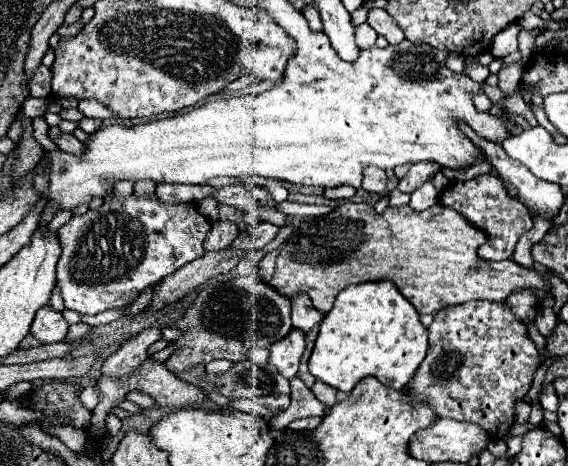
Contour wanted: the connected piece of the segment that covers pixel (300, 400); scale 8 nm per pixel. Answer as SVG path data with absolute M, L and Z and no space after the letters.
M292 378L291 386L291 404L282 414L278 414L274 420L270 420L270 428L272 430L282 430L286 428L290 422L307 418L311 416L326 416L328 406L322 404L320 400L316 400L316 396L312 396L309 389L300 378Z

